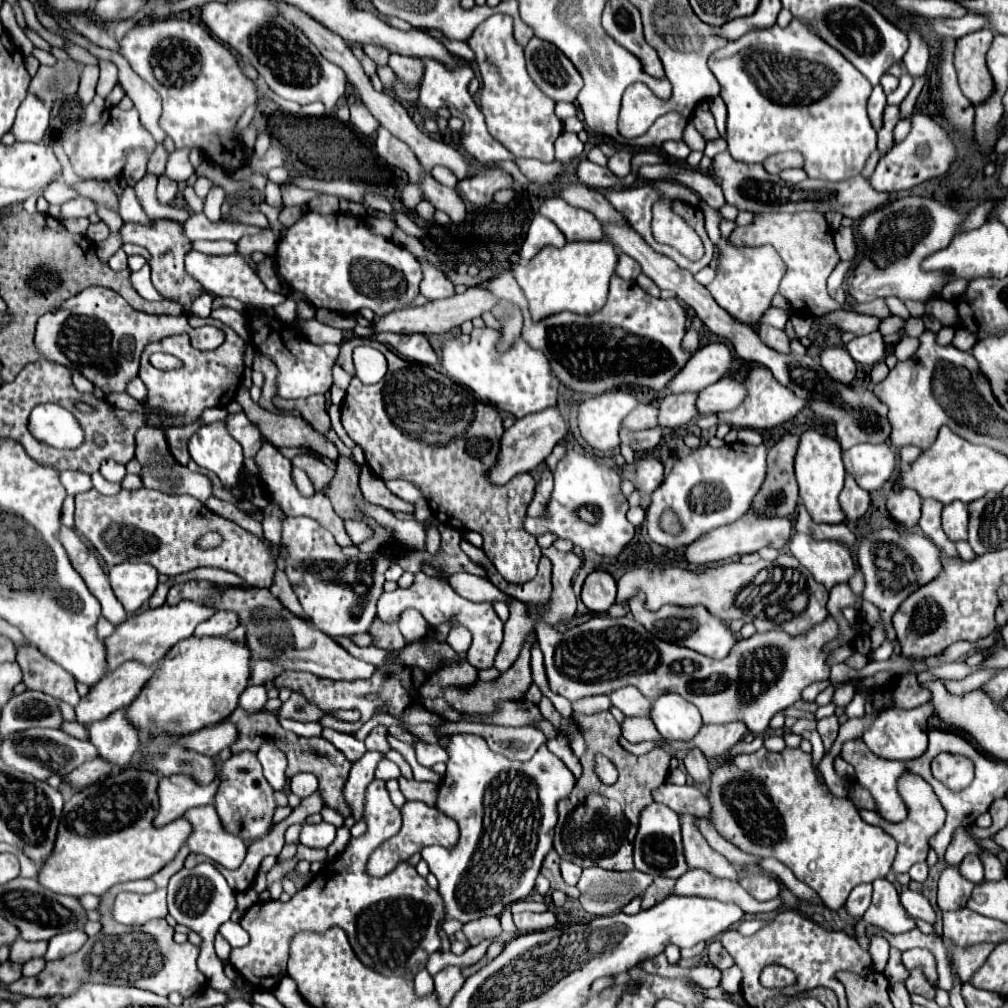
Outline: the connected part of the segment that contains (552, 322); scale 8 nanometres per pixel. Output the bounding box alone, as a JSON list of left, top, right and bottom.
[488,272,692,394]

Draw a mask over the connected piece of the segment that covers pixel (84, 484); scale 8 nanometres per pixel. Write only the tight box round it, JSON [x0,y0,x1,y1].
[60,470,92,496]

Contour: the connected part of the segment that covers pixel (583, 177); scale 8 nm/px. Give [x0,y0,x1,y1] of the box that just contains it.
[574,158,620,190]

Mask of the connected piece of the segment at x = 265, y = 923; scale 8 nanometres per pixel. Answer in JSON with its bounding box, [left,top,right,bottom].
[230,780,450,990]

